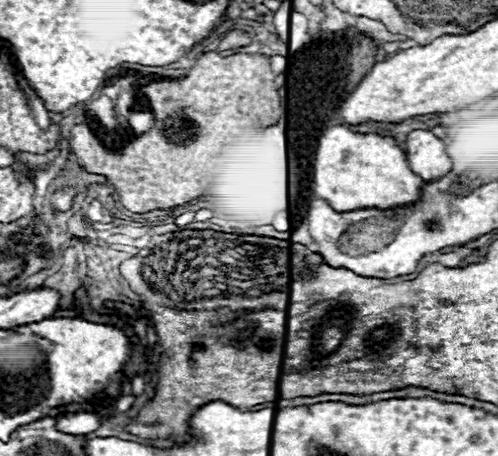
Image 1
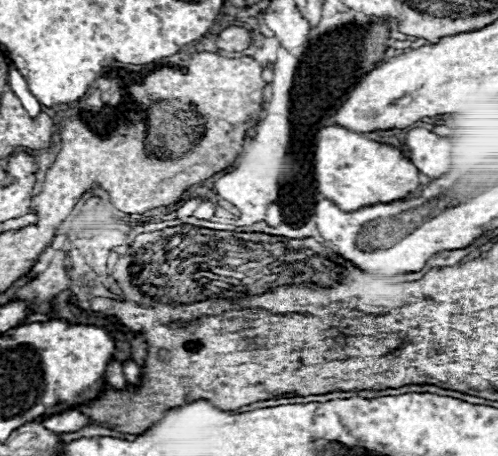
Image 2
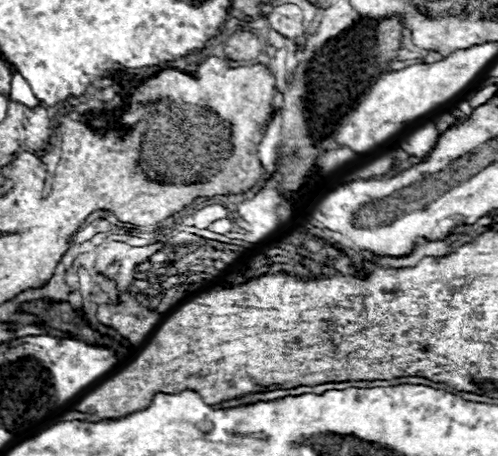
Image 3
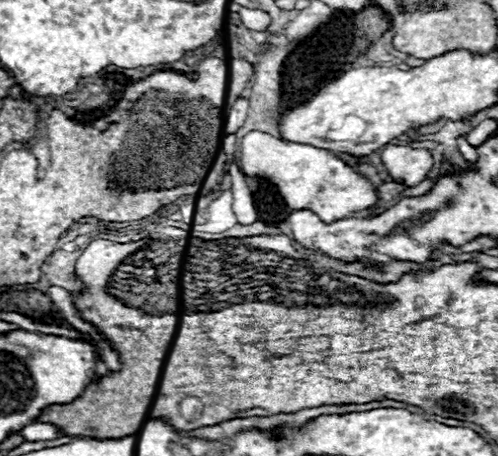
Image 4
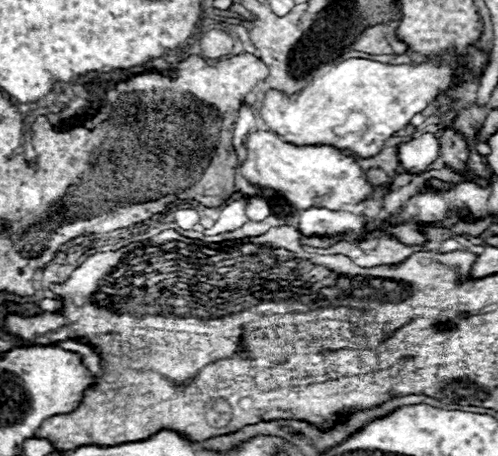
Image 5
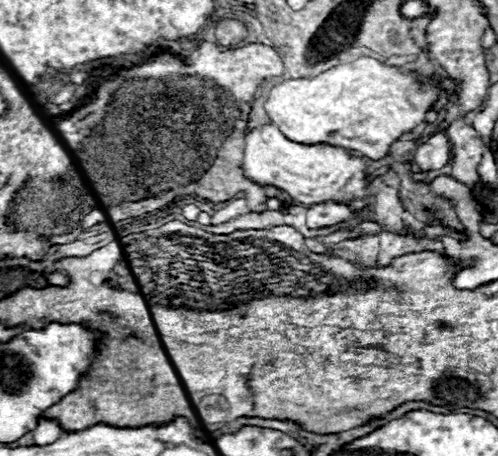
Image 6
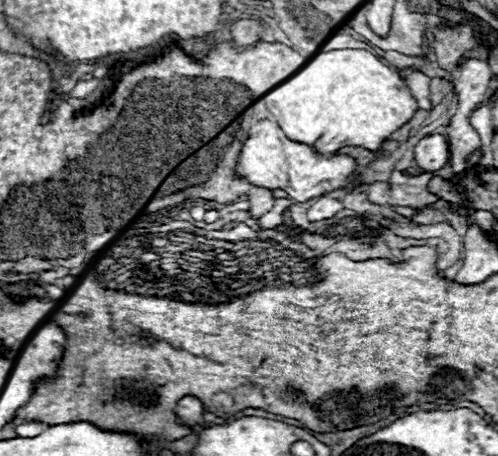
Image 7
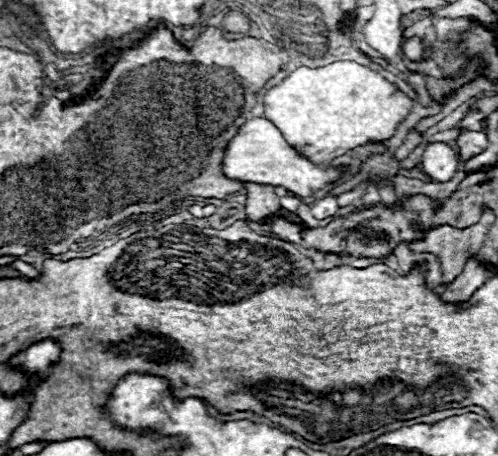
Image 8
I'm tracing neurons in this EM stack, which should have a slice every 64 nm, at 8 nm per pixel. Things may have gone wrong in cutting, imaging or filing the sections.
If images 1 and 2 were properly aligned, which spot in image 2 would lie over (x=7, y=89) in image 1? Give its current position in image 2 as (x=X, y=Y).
(x=4, y=89)

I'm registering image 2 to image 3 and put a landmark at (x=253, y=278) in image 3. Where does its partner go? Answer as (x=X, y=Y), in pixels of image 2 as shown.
(x=264, y=292)

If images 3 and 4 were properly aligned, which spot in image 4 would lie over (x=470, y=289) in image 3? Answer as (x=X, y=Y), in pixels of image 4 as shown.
(x=452, y=312)

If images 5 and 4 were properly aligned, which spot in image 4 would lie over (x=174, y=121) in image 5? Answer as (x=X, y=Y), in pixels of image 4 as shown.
(x=190, y=118)

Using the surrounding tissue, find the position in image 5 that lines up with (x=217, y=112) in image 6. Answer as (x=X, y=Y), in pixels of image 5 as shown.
(x=207, y=120)

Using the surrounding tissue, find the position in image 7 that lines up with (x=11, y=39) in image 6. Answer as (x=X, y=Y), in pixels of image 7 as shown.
(x=42, y=28)

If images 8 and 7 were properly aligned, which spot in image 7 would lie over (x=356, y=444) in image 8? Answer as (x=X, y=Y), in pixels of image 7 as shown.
(x=358, y=441)

